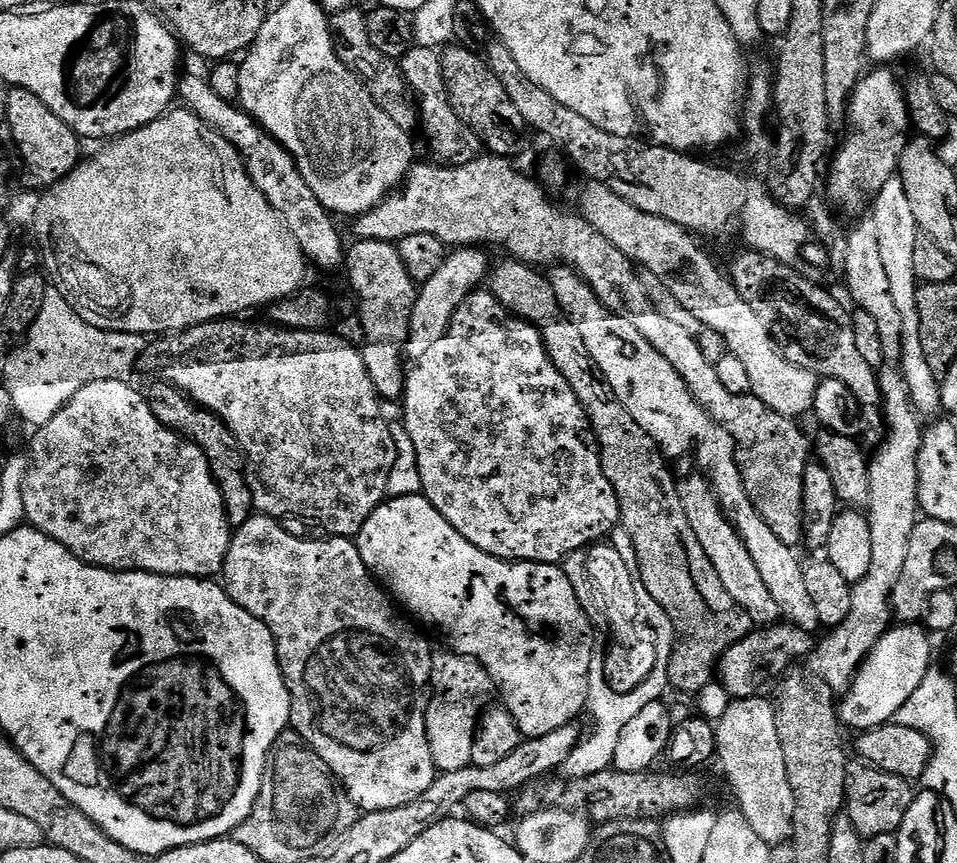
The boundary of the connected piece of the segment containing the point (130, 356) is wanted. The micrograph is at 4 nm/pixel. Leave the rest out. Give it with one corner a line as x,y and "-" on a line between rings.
49,287
42,314
21,343
25,344
4,364
2,384
10,392
15,415
33,429
46,426
82,386
131,377
132,367
141,363
149,346
149,341
138,334
95,328
71,307
75,308
59,287

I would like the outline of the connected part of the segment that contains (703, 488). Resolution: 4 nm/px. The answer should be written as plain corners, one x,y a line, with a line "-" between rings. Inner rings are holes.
695,474
689,480
681,479
680,501
686,510
686,518
690,518
690,526
694,526
694,534
698,534
698,542
702,542
702,550
710,558
714,570
718,570
718,578
722,578
722,586
730,590
730,596
734,598
746,614
750,614
753,625
771,626
781,619
782,613
778,602
766,590
766,582
762,582
762,574
758,572
758,566
754,564
754,558
750,556
750,550
744,544
744,539
736,531
736,527
728,519
725,511
712,491
712,485
703,475

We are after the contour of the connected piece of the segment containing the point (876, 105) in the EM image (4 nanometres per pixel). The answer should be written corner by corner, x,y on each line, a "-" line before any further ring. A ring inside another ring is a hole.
876,66
871,70
873,72
869,76
864,74
859,77
860,85
848,104
853,132
845,138
836,157
834,152
831,157
832,169
826,172
828,203
833,209
849,212
855,218
863,217
869,211
874,194
880,192
892,176
897,175
900,155
910,139
909,133
904,133
910,128
905,89
902,84
900,88
891,67

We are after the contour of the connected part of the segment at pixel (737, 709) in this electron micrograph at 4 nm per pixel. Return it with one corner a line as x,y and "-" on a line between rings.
762,696
746,698
745,700
732,700
722,718
715,721
714,727
716,730
716,756
718,757
718,764
720,760
725,774
728,775
728,782
732,786
737,800
740,802
738,810
746,818
746,822
750,822
754,834
758,834
758,838
762,838
762,842
766,842
769,846
791,841
792,827
794,826
794,790
790,790
790,778
786,778
786,758
782,758
782,742
778,742
778,722
776,721
776,710
773,701

